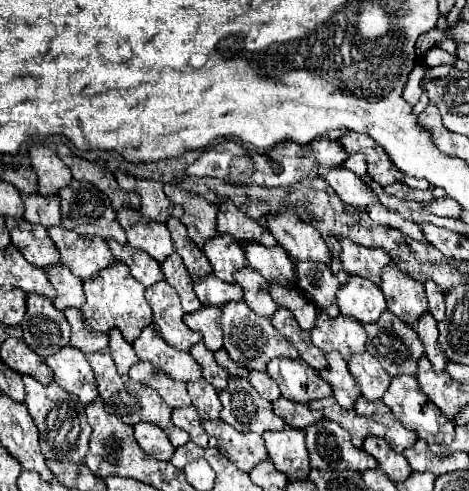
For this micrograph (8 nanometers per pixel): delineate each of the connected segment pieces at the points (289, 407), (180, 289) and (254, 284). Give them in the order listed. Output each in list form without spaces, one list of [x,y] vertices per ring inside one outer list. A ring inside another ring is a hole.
[[[280,398],[274,402],[274,412],[284,418],[284,422],[288,426],[294,426],[294,428],[300,428],[304,430],[306,426],[314,424],[314,422],[320,422],[324,418],[322,412],[318,410],[310,410],[308,406],[304,404],[296,404],[296,402],[290,402],[286,398]]]
[[[174,252],[172,256],[168,256],[166,262],[162,262],[162,272],[164,272],[164,276],[166,276],[166,282],[168,282],[172,288],[176,288],[176,292],[180,294],[184,312],[190,312],[190,314],[192,314],[192,312],[196,312],[196,310],[202,308],[202,304],[198,302],[198,298],[196,298],[196,294],[194,294],[194,288],[192,288],[194,280],[192,280],[192,276],[188,274],[188,270],[186,270],[182,258],[180,258],[176,252]]]
[[[246,266],[246,268],[238,270],[238,272],[234,272],[234,278],[236,278],[236,282],[244,288],[244,302],[246,302],[256,314],[270,318],[270,316],[280,308],[280,306],[270,298],[270,292],[268,292],[268,290],[270,290],[270,284],[264,280],[264,276],[262,276],[258,270]]]

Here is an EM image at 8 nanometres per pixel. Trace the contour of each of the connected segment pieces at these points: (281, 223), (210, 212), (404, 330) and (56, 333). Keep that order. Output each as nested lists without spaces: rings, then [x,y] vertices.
[[[278,212],[274,216],[268,216],[268,230],[274,234],[278,244],[290,254],[294,262],[298,260],[312,260],[330,264],[332,254],[326,246],[320,232],[302,222],[292,212]]]
[[[166,184],[164,192],[174,204],[180,204],[184,208],[184,216],[180,220],[188,228],[188,236],[194,240],[194,244],[198,248],[202,248],[210,238],[214,238],[218,234],[216,232],[218,206],[210,204],[202,196],[190,194],[172,184]]]
[[[386,310],[378,322],[364,324],[364,330],[368,334],[366,350],[390,376],[416,376],[416,366],[424,350],[414,328],[406,326],[400,318]]]
[[[28,294],[26,314],[22,320],[24,342],[42,358],[48,358],[68,346],[70,324],[46,296]]]

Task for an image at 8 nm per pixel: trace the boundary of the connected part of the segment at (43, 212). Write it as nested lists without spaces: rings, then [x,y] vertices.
[[[30,194],[22,196],[26,214],[24,218],[32,224],[42,224],[46,228],[50,226],[60,226],[60,198],[58,196],[40,196],[40,194]]]

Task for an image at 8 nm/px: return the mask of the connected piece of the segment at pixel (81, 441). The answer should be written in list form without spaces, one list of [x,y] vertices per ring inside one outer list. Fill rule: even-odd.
[[[22,376],[24,384],[26,384],[26,400],[24,404],[28,406],[30,416],[34,418],[34,424],[40,430],[40,448],[44,458],[52,458],[52,460],[60,460],[60,462],[74,462],[74,464],[82,464],[88,452],[88,438],[90,438],[90,424],[86,422],[86,412],[84,412],[84,404],[74,398],[74,394],[62,390],[56,382],[42,386],[40,382],[36,382],[30,376]]]

